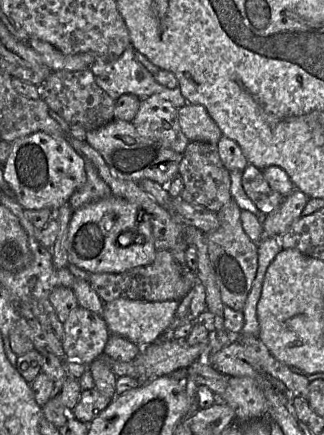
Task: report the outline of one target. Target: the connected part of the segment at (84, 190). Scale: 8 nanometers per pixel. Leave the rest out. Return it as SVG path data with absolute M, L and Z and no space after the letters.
M88 159L85 161L86 181L70 197L68 204L76 211L81 207L112 195L110 187L100 177L97 168Z

